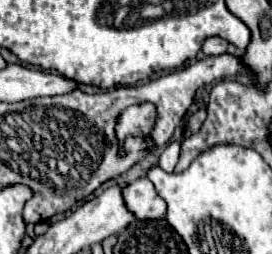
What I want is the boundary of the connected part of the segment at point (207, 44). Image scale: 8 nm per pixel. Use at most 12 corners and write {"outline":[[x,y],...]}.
{"outline":[[223,38],[203,42],[205,56],[225,54],[229,42]]}

